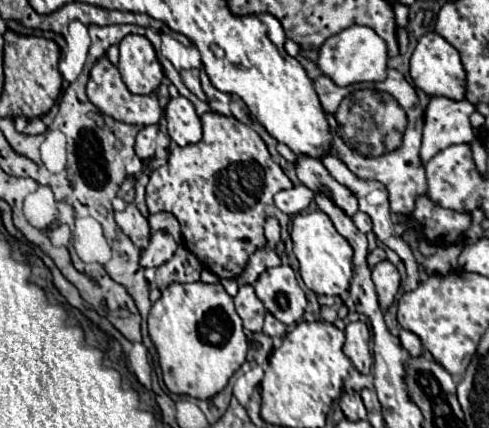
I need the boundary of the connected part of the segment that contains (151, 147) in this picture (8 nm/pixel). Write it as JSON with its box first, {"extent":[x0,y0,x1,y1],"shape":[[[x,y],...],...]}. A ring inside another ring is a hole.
{"extent":[135,125,159,159],"shape":[[[147,125],[147,127],[143,127],[137,133],[135,153],[141,159],[147,159],[147,157],[151,157],[155,153],[155,147],[157,147],[157,131],[159,131],[159,125]]]}

